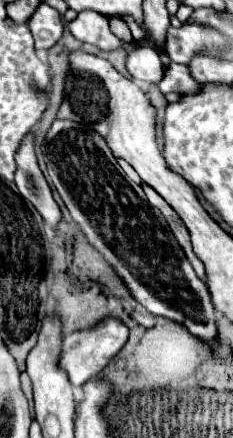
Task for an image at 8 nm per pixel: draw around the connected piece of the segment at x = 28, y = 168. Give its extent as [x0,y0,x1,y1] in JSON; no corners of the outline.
[16,134,60,228]

